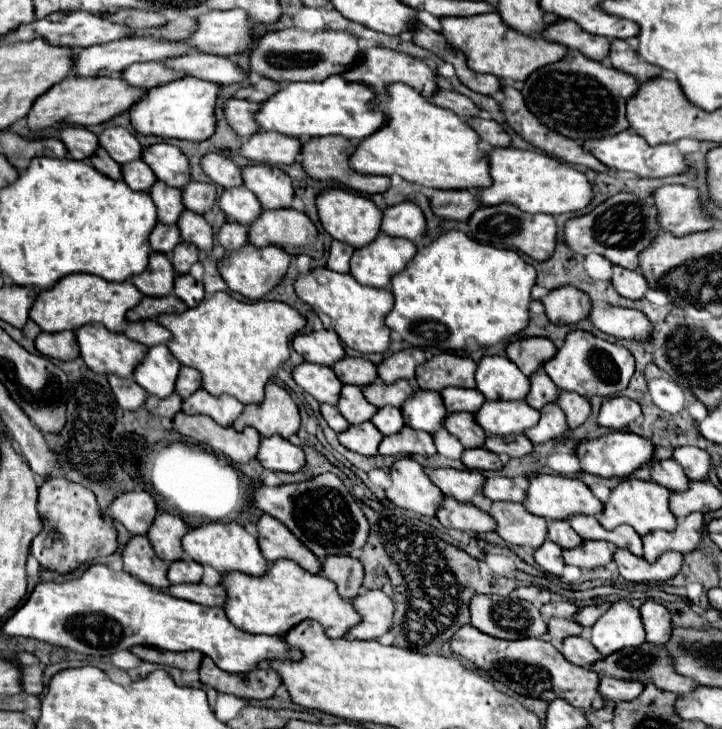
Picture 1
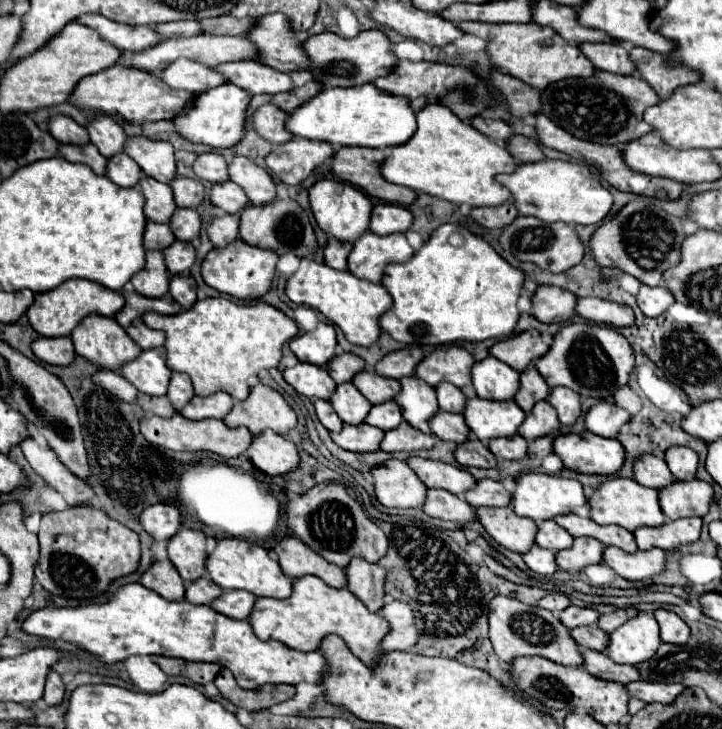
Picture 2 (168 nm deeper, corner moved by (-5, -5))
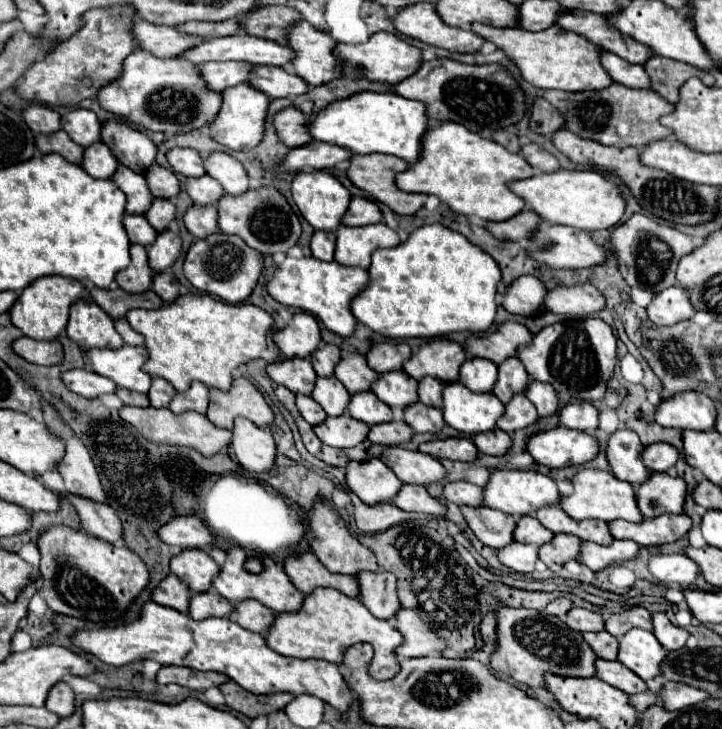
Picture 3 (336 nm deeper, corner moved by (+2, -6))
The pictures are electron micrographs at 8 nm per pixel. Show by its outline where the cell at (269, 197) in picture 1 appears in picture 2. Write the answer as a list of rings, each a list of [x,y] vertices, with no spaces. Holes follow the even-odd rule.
[[[235,155],[229,161],[227,169],[229,169],[229,179],[245,191],[245,195],[251,203],[263,205],[277,197],[271,175],[265,169],[261,169],[259,165],[255,165],[251,159],[247,159],[243,155]]]

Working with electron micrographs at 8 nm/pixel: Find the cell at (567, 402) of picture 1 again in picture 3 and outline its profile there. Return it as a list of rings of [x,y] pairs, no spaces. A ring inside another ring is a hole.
[[[532,380],[530,386],[526,388],[526,398],[530,398],[530,402],[534,402],[540,416],[552,416],[560,408],[558,394],[550,384],[542,384],[542,382]]]

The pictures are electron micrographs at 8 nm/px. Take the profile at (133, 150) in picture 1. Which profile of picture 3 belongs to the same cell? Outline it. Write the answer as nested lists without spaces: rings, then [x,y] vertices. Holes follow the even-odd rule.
[[[72,110],[62,116],[62,130],[70,134],[74,142],[88,148],[102,140],[102,122],[92,110]]]

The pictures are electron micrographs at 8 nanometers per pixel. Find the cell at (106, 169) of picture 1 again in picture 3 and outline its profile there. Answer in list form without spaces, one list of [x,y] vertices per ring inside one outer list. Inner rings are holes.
[[[64,130],[54,132],[50,136],[36,136],[36,142],[38,142],[38,150],[42,154],[56,152],[56,154],[64,156],[72,164],[82,164],[82,158],[84,158],[82,146],[78,146]]]

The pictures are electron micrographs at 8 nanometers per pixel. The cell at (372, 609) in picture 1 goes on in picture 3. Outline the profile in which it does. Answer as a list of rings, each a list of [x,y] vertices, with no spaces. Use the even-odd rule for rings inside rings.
[[[402,608],[390,622],[404,636],[404,642],[396,648],[396,654],[400,658],[418,658],[442,652],[444,642],[420,620],[414,610]]]

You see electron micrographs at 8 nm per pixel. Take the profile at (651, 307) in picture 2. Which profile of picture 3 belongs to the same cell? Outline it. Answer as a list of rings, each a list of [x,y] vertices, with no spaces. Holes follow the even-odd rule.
[[[670,286],[654,296],[654,300],[646,306],[648,318],[660,326],[672,326],[680,320],[686,320],[694,314],[694,308],[688,300],[686,290],[680,286]]]

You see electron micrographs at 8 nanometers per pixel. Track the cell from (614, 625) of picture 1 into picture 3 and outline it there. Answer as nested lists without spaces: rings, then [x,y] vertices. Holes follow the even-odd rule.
[[[632,628],[618,638],[618,662],[636,672],[640,678],[650,680],[658,676],[658,666],[666,656],[652,632],[642,628]]]

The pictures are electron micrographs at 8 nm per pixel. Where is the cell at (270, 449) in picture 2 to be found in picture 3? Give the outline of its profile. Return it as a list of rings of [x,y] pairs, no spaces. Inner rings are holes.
[[[238,418],[228,448],[234,462],[248,472],[268,472],[276,462],[276,444],[268,428],[258,428],[246,418]]]

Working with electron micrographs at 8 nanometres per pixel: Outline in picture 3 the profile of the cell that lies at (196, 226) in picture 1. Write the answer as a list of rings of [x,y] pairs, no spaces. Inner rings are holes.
[[[156,198],[150,206],[150,210],[146,212],[146,220],[158,230],[158,232],[164,232],[168,230],[168,224],[176,218],[176,206],[170,202],[170,200],[162,200],[162,198]]]

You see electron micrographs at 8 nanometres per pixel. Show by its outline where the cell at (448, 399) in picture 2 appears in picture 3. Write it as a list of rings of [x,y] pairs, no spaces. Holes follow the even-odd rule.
[[[422,378],[418,382],[418,398],[422,404],[432,406],[432,408],[442,408],[442,382],[436,378]]]

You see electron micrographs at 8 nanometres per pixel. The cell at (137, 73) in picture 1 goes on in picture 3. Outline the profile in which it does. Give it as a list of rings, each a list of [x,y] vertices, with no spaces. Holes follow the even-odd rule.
[[[204,62],[198,70],[208,90],[222,92],[224,88],[246,82],[246,70],[250,70],[250,66],[246,66],[246,62]]]

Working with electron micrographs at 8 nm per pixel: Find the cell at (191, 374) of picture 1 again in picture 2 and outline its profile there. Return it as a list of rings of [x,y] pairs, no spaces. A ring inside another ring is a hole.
[[[173,373],[171,381],[169,381],[169,389],[167,389],[167,397],[171,401],[171,405],[181,411],[193,397],[193,385],[191,379],[185,377],[185,373]]]

